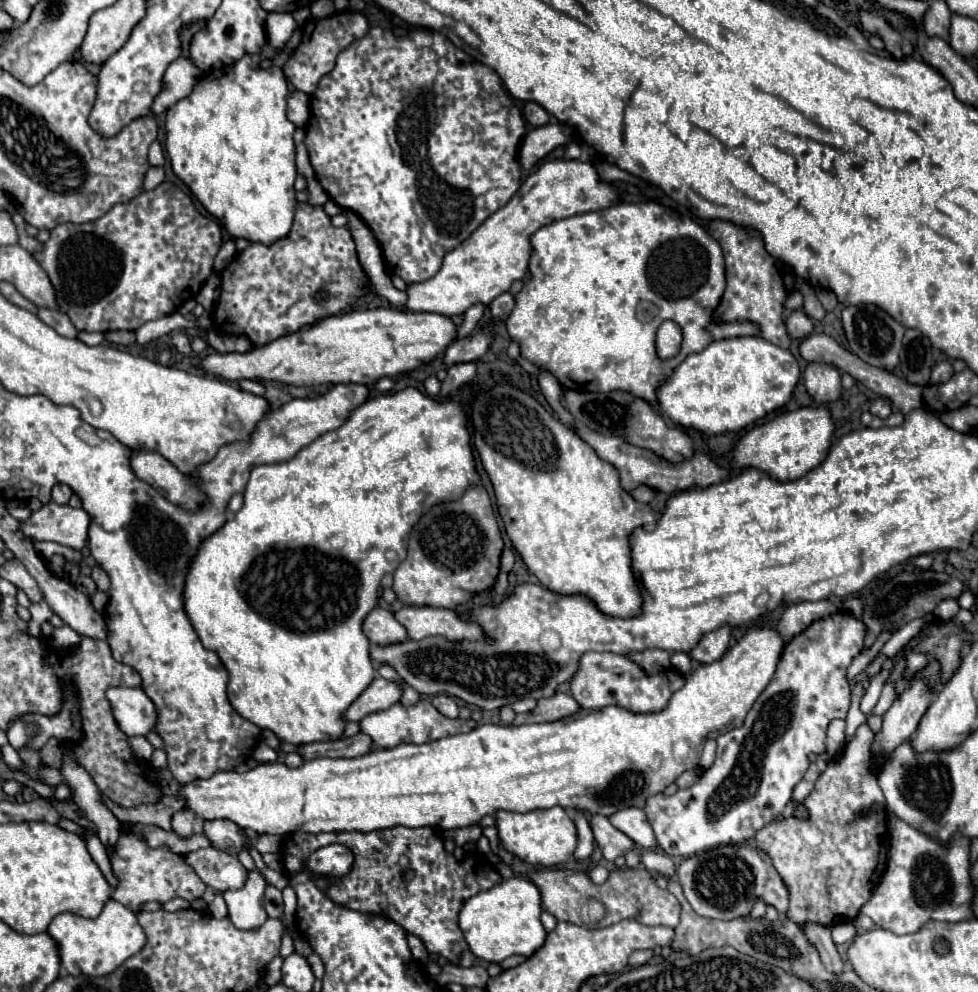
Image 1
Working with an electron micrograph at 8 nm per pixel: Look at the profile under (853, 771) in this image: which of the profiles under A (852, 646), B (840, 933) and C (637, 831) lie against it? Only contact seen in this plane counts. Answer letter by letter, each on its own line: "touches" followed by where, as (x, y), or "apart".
A: touches (763, 827)
B: touches (840, 923)
C: apart

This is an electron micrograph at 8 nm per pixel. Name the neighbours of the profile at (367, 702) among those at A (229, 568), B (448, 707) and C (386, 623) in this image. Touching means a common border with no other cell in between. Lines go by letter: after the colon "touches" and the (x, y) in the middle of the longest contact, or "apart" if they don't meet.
A: touches (353, 700)
B: apart
C: apart

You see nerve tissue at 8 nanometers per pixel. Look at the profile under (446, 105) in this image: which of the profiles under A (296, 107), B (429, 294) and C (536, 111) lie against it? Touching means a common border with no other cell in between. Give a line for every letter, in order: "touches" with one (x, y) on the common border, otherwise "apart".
A: touches (309, 111)
B: touches (466, 238)
C: touches (523, 116)

